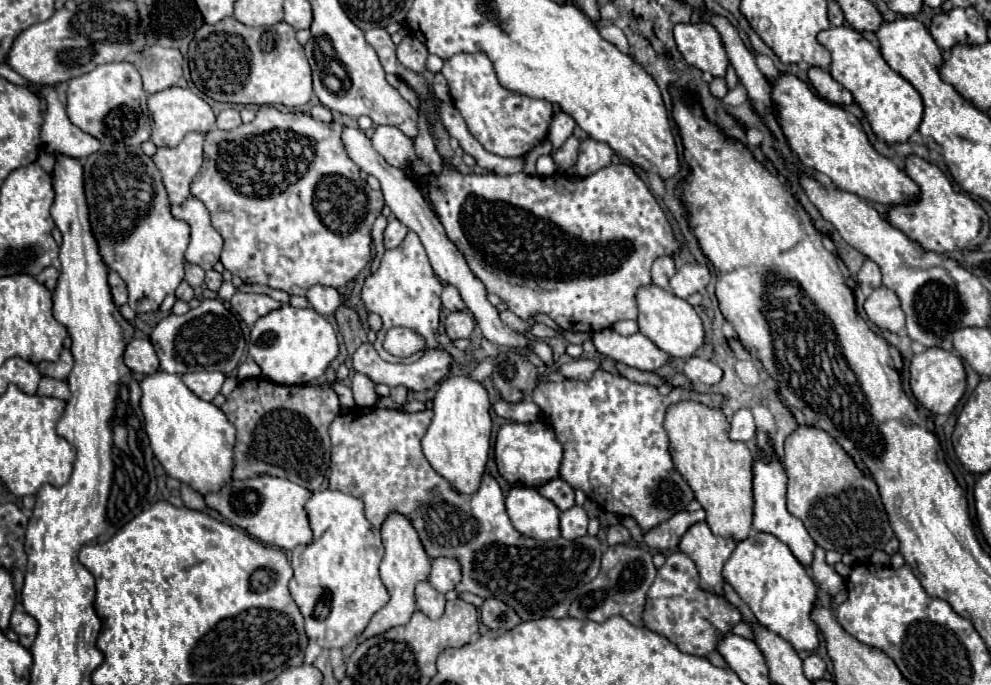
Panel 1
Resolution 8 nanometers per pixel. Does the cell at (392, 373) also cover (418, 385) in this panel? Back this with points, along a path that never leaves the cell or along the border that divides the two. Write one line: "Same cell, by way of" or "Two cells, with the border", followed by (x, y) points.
Same cell, by way of (406, 377)

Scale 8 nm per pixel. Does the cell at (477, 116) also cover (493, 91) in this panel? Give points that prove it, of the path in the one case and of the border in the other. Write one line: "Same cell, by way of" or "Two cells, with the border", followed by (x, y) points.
Same cell, by way of (476, 111)

